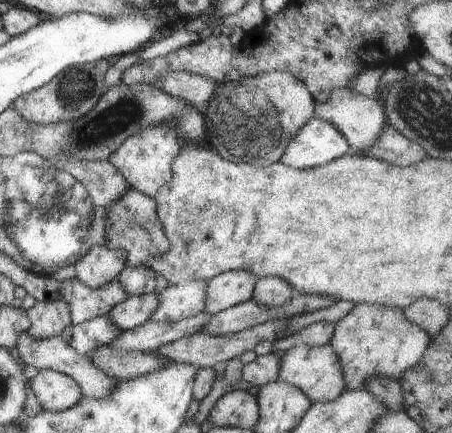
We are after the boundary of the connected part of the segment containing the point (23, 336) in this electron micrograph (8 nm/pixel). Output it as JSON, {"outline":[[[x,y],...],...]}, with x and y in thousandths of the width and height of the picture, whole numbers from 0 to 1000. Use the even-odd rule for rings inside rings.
{"outline":[[[60,767],[42,771],[35,801],[46,829],[58,843],[73,843],[84,855],[122,855],[144,866],[155,866],[181,898],[181,912],[210,921],[228,921],[243,915],[250,891],[263,875],[248,873],[241,864],[223,857],[199,829],[192,818],[175,815],[168,806],[153,799],[135,776],[113,776],[100,783],[77,783]]]}

